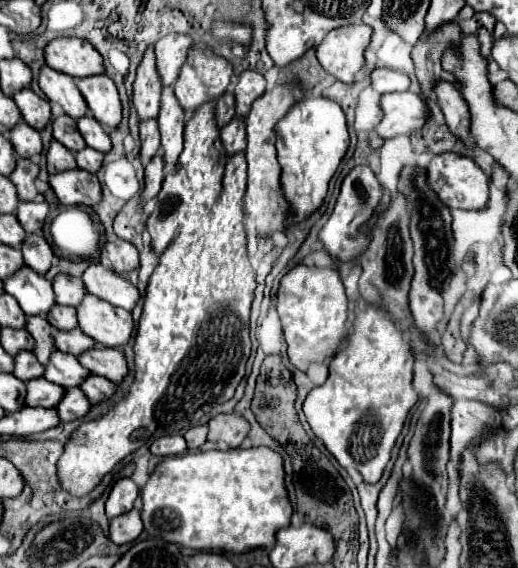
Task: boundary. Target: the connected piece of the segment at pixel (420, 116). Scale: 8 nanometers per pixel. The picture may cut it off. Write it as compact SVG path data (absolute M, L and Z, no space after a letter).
M395 92L383 94L381 102L383 118L375 126L375 134L383 140L389 140L397 134L413 132L421 128L427 120L427 104L421 96L413 92Z

